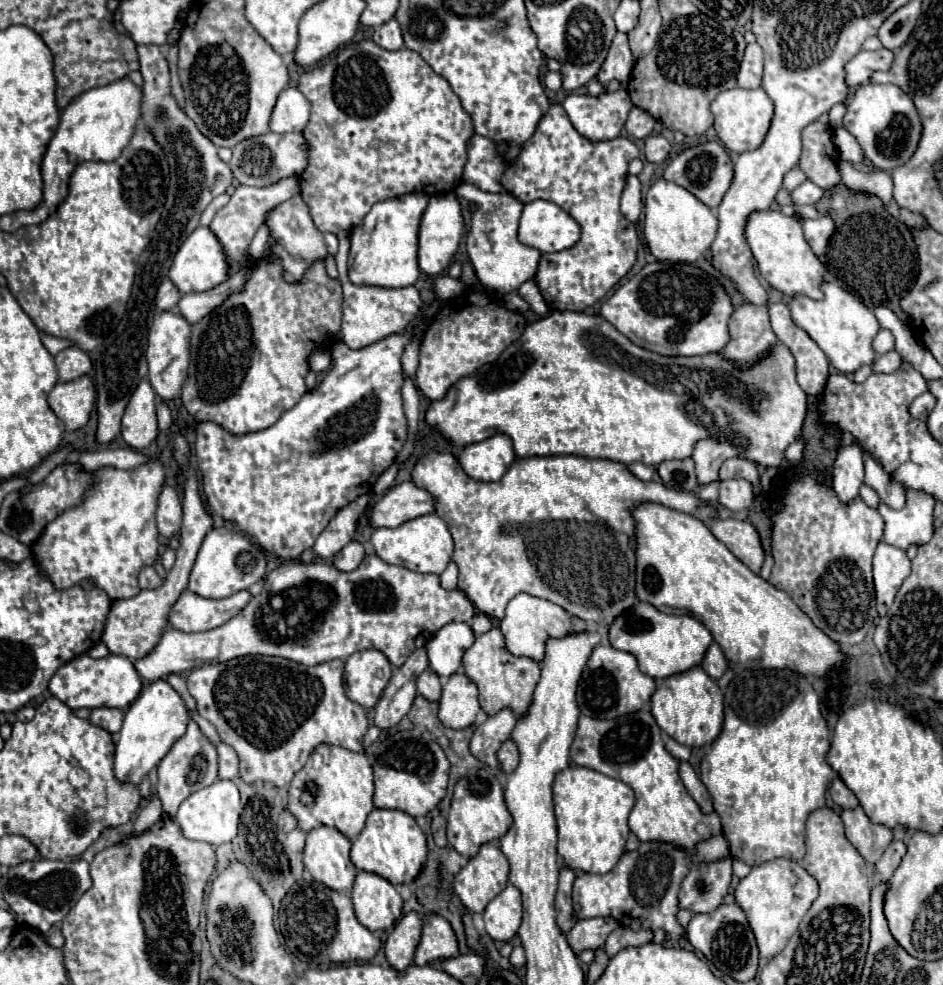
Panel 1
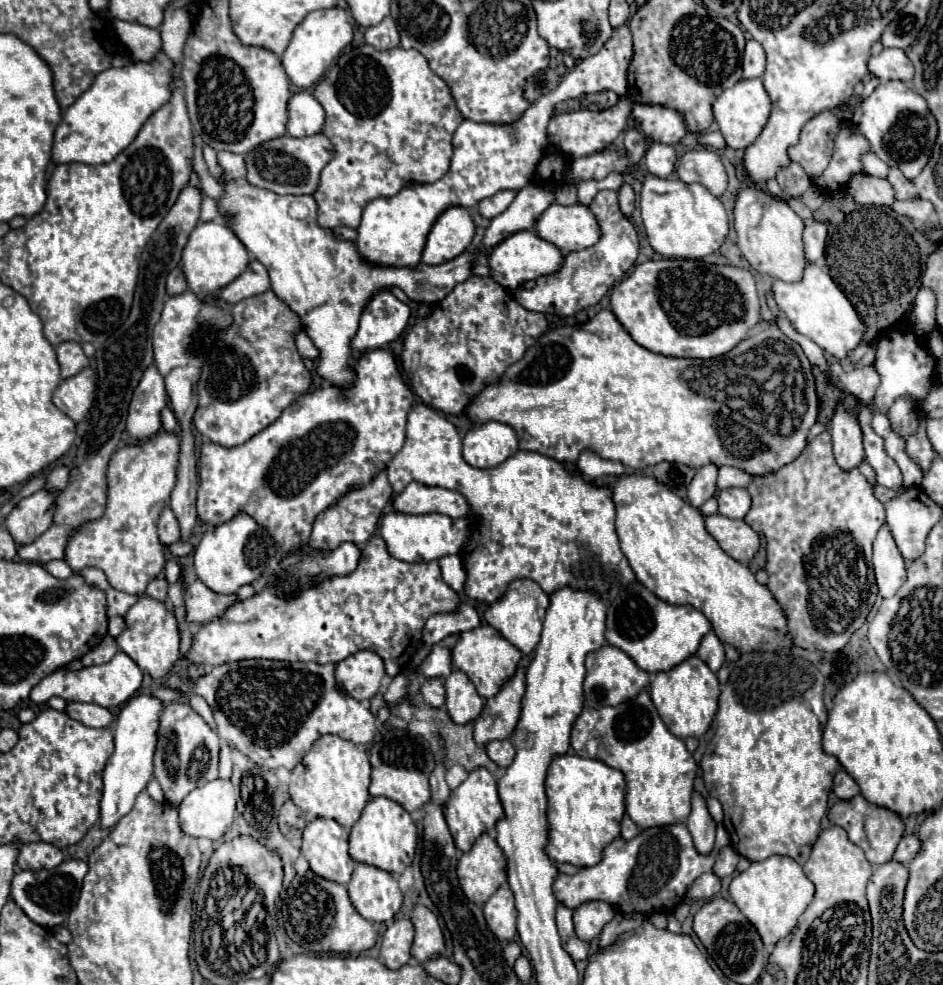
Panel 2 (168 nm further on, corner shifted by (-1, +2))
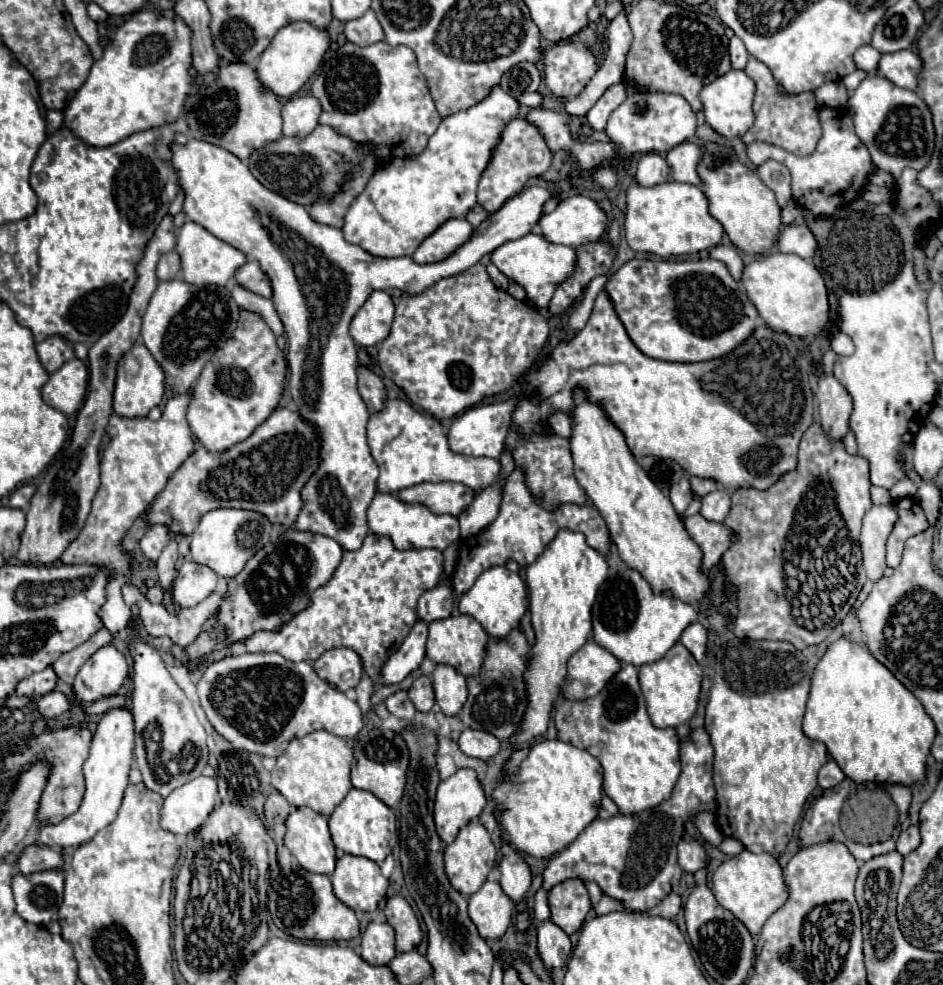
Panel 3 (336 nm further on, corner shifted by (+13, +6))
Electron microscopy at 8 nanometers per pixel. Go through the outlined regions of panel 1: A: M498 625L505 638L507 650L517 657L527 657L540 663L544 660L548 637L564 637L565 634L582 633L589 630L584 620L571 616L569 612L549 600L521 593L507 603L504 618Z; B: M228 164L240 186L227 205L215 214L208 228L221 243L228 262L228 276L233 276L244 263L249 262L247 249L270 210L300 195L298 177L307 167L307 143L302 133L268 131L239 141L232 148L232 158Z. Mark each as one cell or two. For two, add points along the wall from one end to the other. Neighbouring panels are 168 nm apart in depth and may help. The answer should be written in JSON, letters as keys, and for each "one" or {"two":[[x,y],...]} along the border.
{"A":"one","B":{"two":[[297,177],[287,175],[265,186],[240,185]]}}

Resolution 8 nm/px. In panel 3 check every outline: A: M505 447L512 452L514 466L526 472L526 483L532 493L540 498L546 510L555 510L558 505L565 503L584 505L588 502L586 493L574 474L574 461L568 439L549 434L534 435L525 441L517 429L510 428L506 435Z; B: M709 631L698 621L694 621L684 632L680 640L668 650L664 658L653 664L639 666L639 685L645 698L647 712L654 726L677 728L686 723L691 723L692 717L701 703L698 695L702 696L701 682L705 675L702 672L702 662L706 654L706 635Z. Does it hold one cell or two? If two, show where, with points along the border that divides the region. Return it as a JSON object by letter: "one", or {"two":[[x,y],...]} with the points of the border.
{"A":"one","B":{"two":[[679,640],[689,653],[701,664]]}}

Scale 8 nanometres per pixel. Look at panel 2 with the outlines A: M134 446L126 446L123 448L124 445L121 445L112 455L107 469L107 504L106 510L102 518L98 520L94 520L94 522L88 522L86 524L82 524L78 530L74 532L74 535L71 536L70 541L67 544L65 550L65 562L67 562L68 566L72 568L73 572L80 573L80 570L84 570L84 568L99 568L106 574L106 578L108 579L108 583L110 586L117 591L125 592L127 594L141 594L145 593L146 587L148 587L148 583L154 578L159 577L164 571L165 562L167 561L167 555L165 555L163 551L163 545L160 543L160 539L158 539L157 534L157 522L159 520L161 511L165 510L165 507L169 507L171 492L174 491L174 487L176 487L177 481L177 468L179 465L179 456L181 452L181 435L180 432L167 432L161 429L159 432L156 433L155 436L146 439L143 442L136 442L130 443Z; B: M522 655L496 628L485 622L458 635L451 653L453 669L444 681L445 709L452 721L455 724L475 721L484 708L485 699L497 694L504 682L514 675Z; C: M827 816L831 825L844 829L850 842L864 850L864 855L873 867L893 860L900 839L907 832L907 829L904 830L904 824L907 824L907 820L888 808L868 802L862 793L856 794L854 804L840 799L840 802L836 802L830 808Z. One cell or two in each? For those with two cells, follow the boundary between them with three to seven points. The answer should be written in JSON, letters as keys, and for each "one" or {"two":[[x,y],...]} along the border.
{"A":"one","B":{"two":[[453,669],[460,669],[475,689],[485,698]]},"C":"one"}

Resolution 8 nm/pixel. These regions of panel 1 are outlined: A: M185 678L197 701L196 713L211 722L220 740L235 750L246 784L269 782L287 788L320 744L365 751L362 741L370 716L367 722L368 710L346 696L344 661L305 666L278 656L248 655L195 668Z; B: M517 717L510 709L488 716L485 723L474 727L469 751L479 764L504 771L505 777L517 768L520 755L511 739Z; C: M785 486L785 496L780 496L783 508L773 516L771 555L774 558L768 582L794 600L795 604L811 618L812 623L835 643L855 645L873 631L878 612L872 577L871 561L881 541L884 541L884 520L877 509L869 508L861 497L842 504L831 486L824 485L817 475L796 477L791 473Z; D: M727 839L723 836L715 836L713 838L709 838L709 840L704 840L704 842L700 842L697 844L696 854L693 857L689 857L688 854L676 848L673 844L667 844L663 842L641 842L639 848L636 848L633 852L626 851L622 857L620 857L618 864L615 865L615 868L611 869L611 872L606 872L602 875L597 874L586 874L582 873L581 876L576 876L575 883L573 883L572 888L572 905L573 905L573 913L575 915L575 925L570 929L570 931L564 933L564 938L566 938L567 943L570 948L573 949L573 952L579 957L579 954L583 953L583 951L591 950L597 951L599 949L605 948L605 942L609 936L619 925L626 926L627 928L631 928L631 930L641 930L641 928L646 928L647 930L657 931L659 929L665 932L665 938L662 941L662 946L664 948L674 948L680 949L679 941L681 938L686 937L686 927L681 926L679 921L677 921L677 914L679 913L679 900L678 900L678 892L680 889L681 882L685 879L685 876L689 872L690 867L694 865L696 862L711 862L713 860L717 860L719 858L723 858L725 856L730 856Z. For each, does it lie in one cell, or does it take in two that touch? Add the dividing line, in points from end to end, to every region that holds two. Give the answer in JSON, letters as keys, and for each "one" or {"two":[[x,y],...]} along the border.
{"A":"one","B":{"two":[[510,739],[495,752],[500,768]]},"C":"one","D":{"two":[[576,920],[606,916],[613,917],[620,924]]}}

